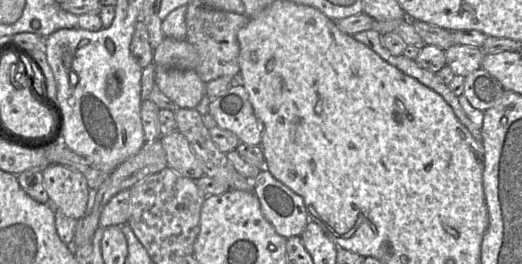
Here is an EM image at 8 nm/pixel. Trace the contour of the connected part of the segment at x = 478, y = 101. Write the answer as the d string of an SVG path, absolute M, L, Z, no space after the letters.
M480 68L465 77L463 93L475 109L484 112L499 102L504 88L498 79Z

